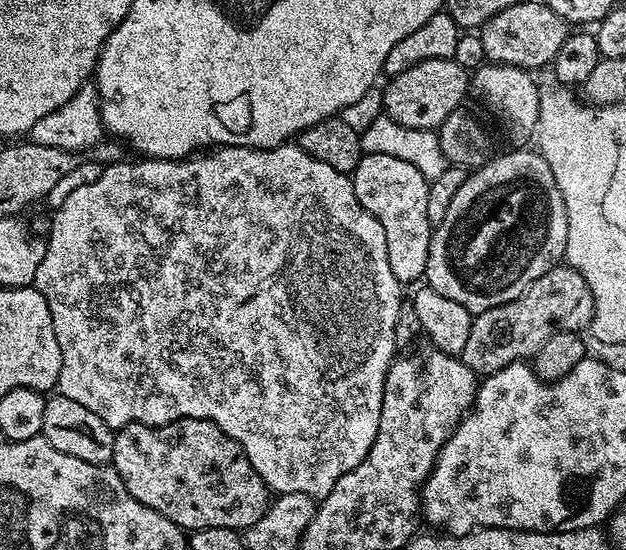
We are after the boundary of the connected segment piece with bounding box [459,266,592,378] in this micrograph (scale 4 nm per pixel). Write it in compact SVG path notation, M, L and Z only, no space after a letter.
M557 266L542 278L530 282L518 298L502 306L479 313L470 326L466 346L460 351L460 361L477 377L493 376L511 364L519 364L536 355L536 352L556 331L580 332L592 323L592 295L584 280L573 268Z

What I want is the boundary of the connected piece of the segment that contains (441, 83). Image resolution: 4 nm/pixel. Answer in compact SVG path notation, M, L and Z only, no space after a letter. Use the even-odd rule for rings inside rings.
M432 58L426 62L418 62L418 66L410 66L410 70L402 70L402 74L391 77L383 85L383 115L394 122L411 128L439 129L452 112L461 107L464 95L470 92L469 69L458 66L454 59L443 60Z

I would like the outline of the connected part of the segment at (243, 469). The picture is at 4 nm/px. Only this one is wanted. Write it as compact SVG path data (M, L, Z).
M186 418L185 420L175 420L169 424L127 424L125 428L119 429L116 432L111 467L115 468L117 474L122 478L122 482L129 494L134 498L138 498L146 506L158 510L158 514L168 516L179 528L185 530L206 527L228 527L237 530L246 530L250 526L254 526L254 522L258 522L258 518L262 518L262 514L266 514L270 503L270 490L265 486L263 478L254 470L250 458L246 458L243 446L234 438L230 438L218 425L209 420Z

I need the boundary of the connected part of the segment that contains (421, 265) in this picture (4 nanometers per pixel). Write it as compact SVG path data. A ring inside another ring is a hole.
M370 154L361 156L358 166L350 174L354 194L358 202L378 222L382 222L382 231L386 233L386 258L390 258L390 271L402 285L408 286L411 280L421 279L428 265L430 242L434 226L426 214L429 180L410 166L402 158L390 158L390 154Z

